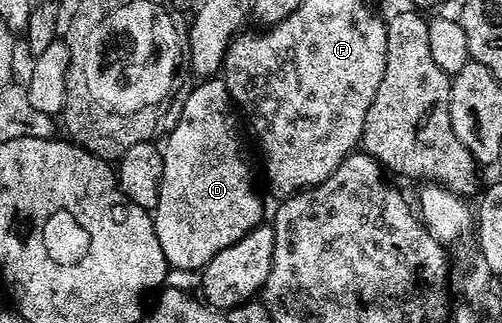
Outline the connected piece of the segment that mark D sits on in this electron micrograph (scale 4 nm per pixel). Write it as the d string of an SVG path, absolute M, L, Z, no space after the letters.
M214 76L204 82L206 83L185 100L184 115L172 130L170 169L160 189L160 202L154 211L156 235L173 271L203 271L214 260L214 256L240 242L261 225L263 218L260 217L264 214L252 166L244 155L243 144L240 143L240 126L236 123L238 110L233 103L232 94L223 77Z

